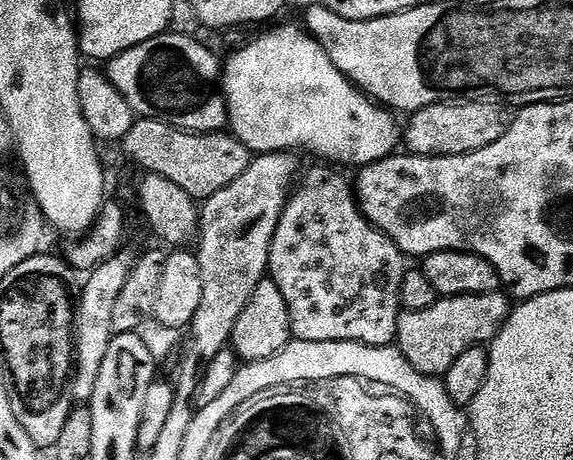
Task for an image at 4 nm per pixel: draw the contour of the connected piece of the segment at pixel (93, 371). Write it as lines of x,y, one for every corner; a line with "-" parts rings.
118,253
112,255
106,263
99,264
94,271
88,272
86,281
79,291
79,302
75,307
75,370
71,376
73,398
78,404
88,404
95,393
95,381
99,377
99,369
107,358
107,345
111,345
114,329
111,317
115,314
115,304
119,302
119,293
131,273
135,259
131,254

